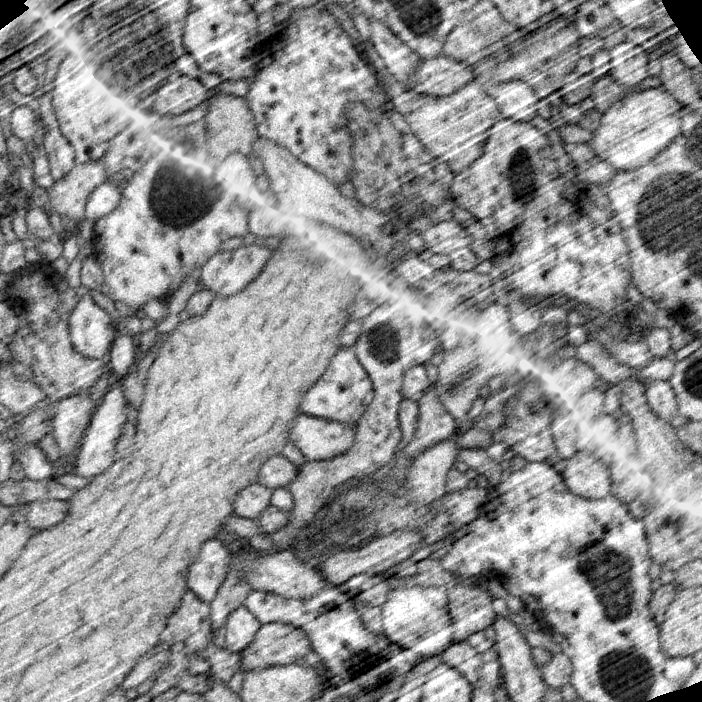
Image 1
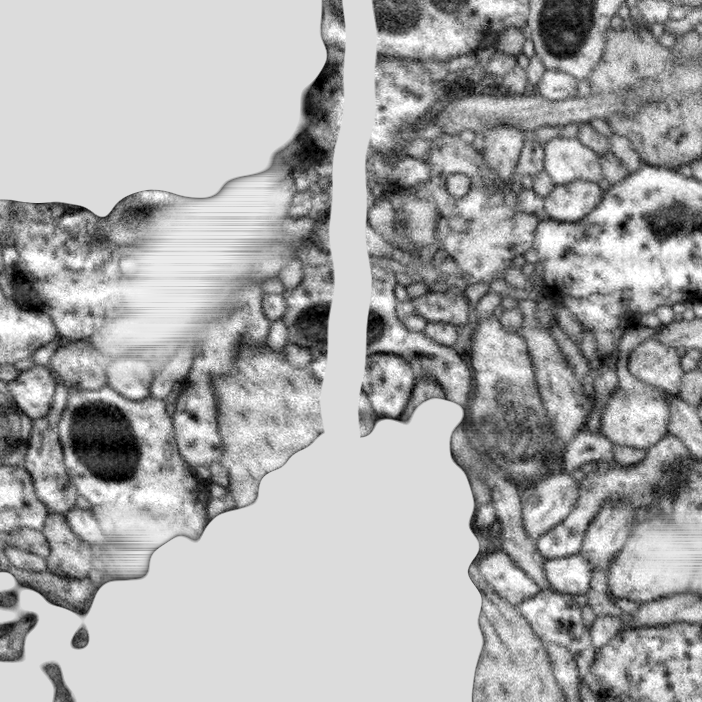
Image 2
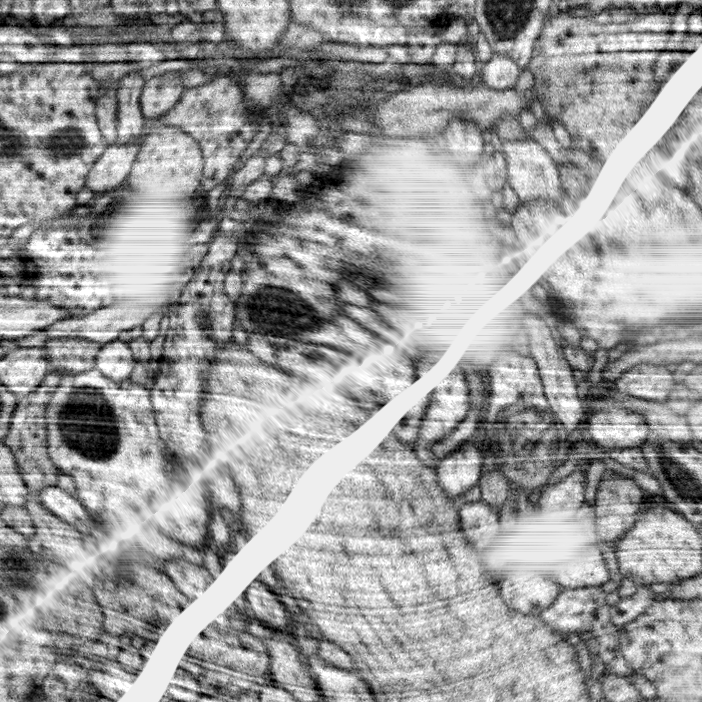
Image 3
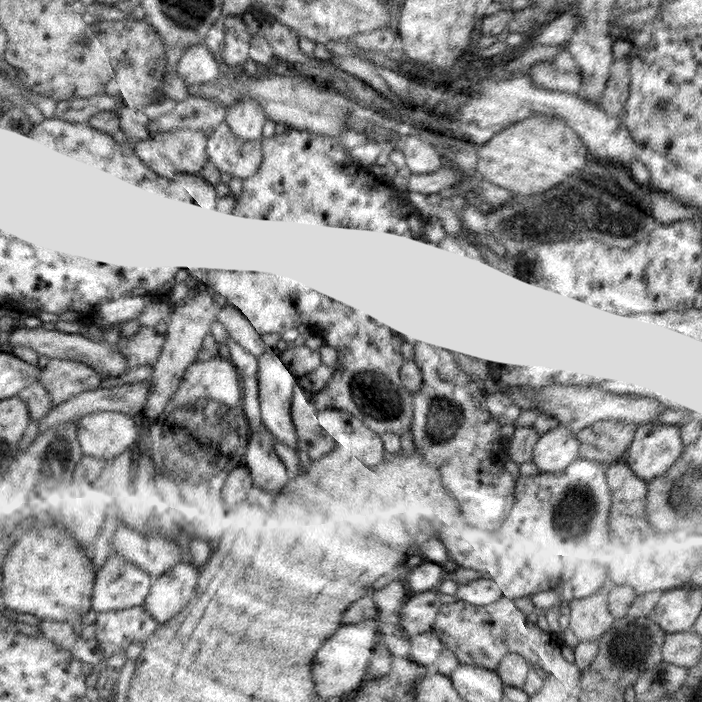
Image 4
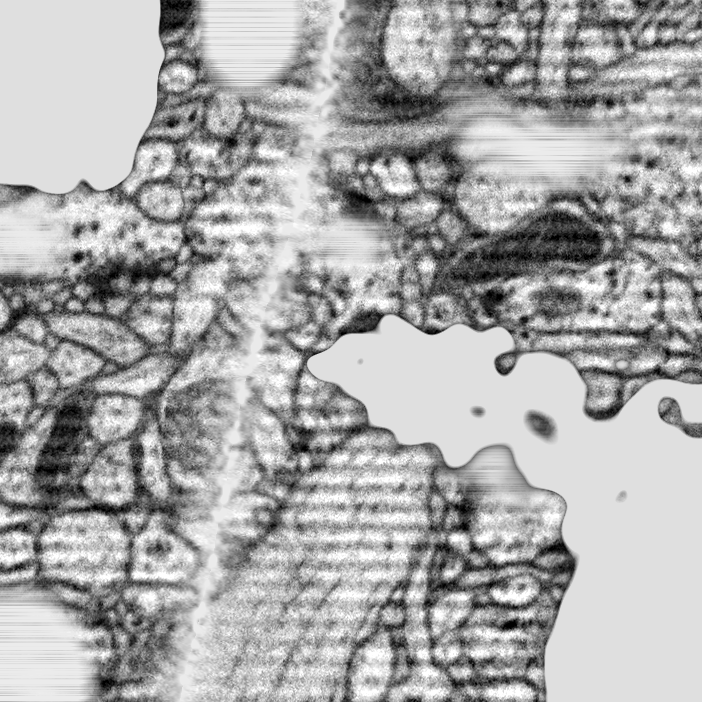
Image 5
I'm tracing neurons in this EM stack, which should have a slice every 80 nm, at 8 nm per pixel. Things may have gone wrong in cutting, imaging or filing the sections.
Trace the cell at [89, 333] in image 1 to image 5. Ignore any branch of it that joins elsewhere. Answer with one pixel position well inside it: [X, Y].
[518, 592]

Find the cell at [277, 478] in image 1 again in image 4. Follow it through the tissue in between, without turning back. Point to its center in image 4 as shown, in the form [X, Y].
[262, 459]

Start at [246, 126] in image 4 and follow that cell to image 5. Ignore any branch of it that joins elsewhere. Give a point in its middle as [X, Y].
[225, 110]

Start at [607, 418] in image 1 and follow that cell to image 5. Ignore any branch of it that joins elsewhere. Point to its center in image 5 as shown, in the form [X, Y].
[153, 161]

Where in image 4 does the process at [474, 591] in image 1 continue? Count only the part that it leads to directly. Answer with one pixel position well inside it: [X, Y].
[64, 379]

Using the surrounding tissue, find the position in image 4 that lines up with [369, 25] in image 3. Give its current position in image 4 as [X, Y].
[329, 24]

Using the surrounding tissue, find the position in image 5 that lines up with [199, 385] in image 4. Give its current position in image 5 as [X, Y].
[205, 368]

